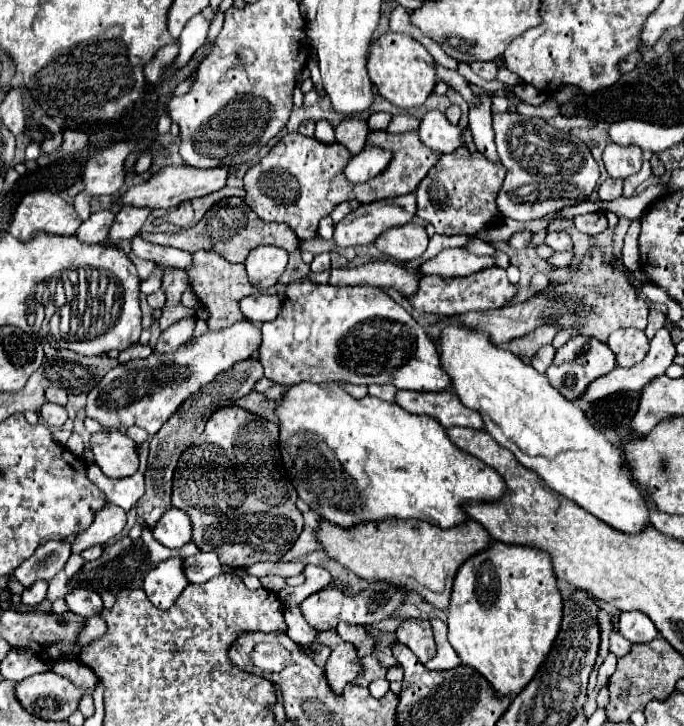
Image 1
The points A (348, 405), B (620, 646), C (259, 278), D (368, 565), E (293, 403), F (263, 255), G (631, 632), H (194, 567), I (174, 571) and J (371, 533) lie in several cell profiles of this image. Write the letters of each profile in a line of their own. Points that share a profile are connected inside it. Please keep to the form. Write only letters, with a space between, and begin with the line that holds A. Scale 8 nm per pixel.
A E
B
C F
D J
G
H
I

